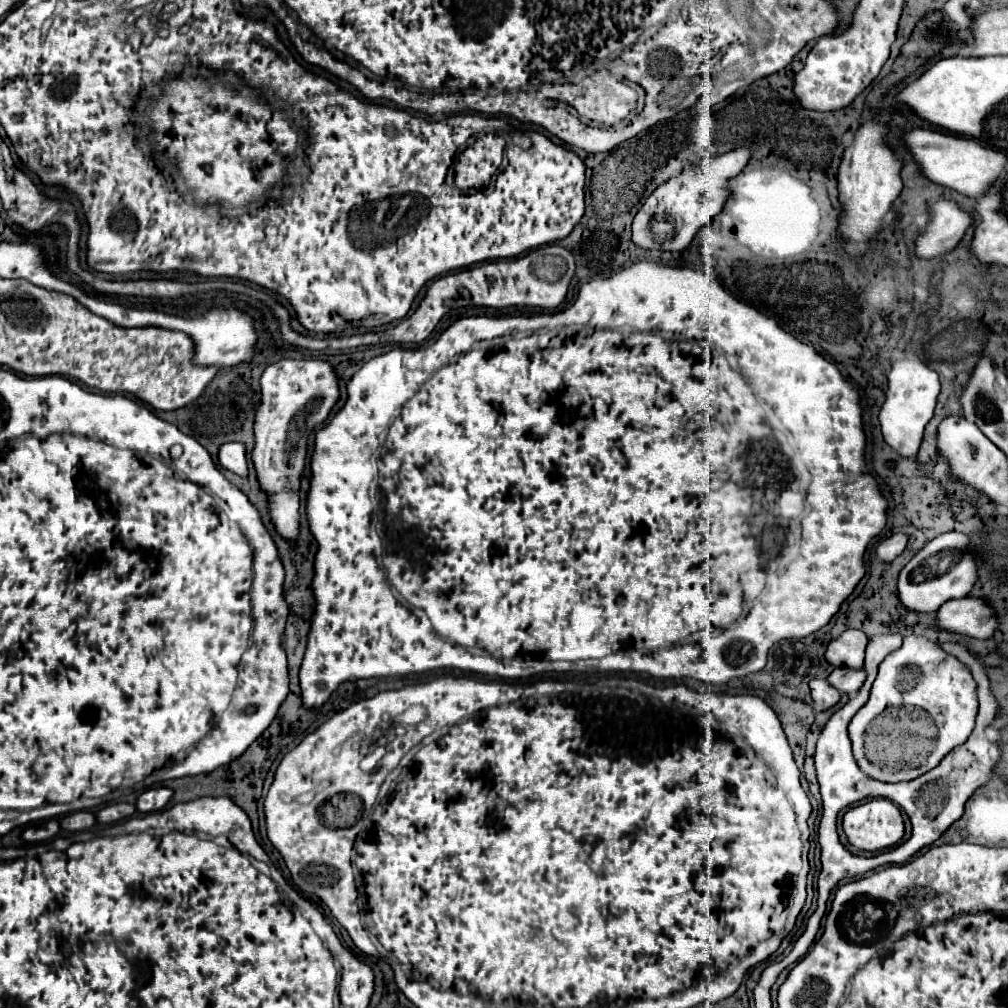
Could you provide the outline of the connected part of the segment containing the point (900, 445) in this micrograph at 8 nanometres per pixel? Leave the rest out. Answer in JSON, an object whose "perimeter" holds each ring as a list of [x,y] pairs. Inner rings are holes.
{"perimeter":[[[905,351],[901,355],[901,359],[897,359],[893,363],[893,369],[889,373],[889,389],[887,389],[885,403],[879,413],[879,423],[881,423],[885,443],[893,451],[897,451],[901,457],[915,457],[917,455],[925,425],[933,417],[937,395],[939,395],[937,373],[933,369],[929,369],[921,357],[917,357],[911,351]]]}

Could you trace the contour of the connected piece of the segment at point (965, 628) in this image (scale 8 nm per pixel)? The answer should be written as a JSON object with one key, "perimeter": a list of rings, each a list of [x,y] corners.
{"perimeter":[[[965,597],[943,603],[937,611],[935,631],[959,633],[971,639],[989,639],[997,629],[993,609],[983,599]]]}

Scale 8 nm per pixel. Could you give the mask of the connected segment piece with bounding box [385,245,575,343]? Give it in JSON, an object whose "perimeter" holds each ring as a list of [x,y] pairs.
{"perimeter":[[[543,245],[535,251],[519,259],[503,259],[483,263],[471,269],[463,269],[459,273],[449,273],[441,279],[435,279],[427,289],[419,309],[403,319],[397,327],[385,331],[389,335],[389,343],[421,343],[425,341],[437,327],[437,323],[455,307],[539,307],[539,309],[557,309],[569,289],[569,281],[575,273],[573,255],[561,245]]]}

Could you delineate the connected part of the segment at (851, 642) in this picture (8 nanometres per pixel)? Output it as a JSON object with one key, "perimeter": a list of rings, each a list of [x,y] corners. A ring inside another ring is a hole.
{"perimeter":[[[849,629],[845,631],[839,639],[833,639],[825,651],[825,661],[831,667],[853,667],[853,669],[863,669],[863,657],[865,657],[865,647],[867,647],[867,637],[857,631]]]}

